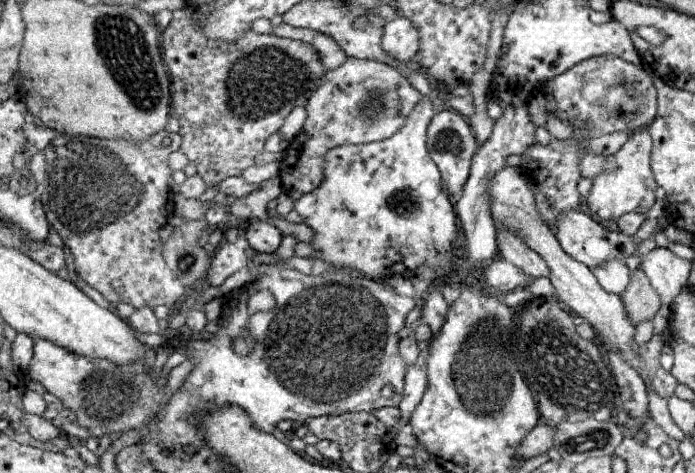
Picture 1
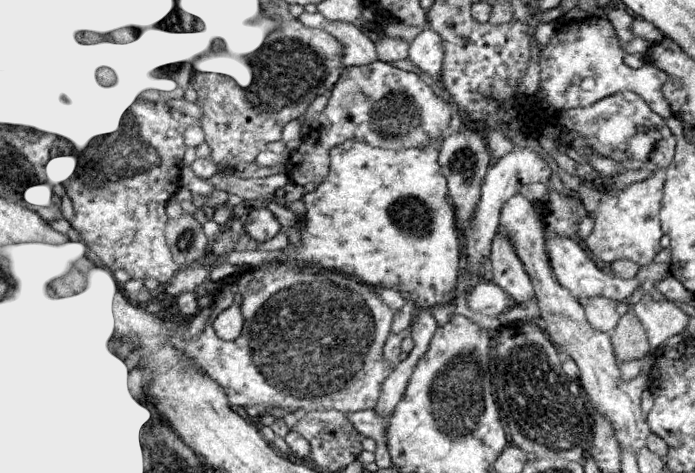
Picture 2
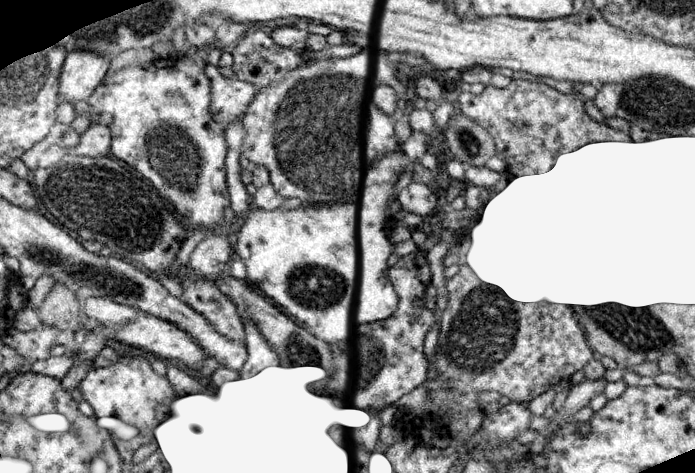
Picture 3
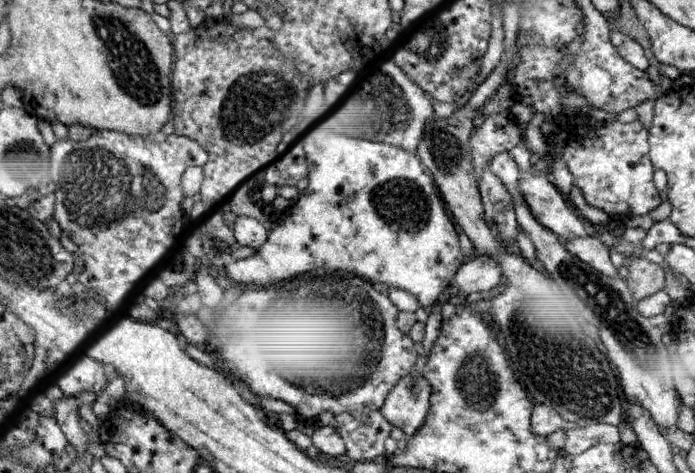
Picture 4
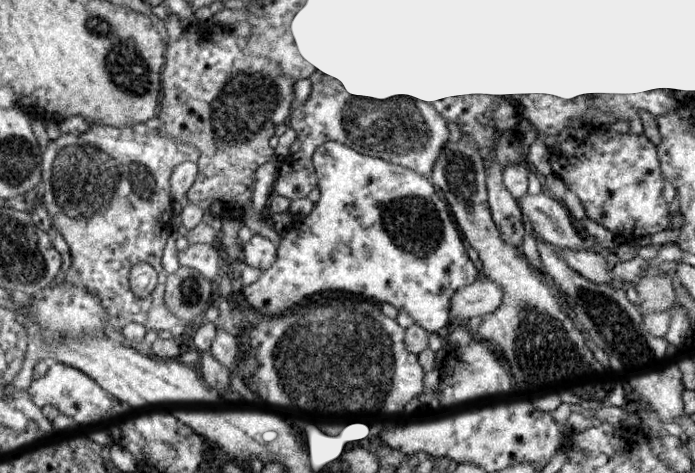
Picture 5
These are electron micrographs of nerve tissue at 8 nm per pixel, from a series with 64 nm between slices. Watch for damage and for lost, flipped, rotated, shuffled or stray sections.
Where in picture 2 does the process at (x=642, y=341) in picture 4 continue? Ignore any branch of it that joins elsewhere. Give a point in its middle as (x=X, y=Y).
(x=566, y=320)

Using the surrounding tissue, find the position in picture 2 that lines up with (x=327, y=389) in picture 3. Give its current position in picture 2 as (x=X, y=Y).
(x=462, y=130)

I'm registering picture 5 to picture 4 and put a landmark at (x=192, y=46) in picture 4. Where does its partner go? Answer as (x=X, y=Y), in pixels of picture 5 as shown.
(x=185, y=41)

